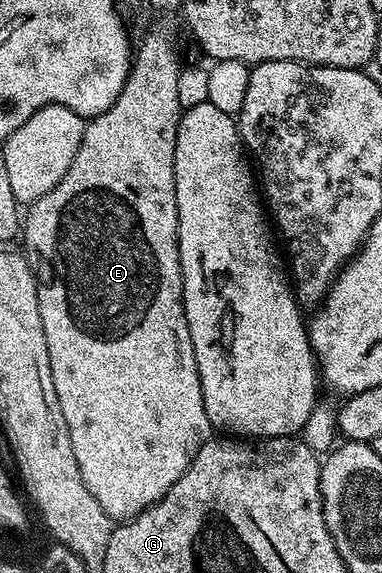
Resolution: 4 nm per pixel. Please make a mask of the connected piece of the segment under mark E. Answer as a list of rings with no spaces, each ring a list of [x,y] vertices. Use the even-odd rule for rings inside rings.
[[[158,18],[151,24],[150,31],[146,34],[146,39],[144,39],[139,46],[137,43],[136,49],[133,51],[130,74],[126,78],[126,83],[120,92],[120,96],[116,100],[116,104],[112,104],[112,108],[108,108],[108,112],[98,114],[96,117],[86,122],[86,131],[80,140],[80,148],[76,152],[76,156],[72,160],[68,172],[64,172],[64,180],[60,180],[60,184],[56,184],[56,188],[52,188],[52,192],[44,192],[44,196],[40,196],[40,200],[29,203],[27,210],[30,211],[28,211],[27,214],[25,211],[24,225],[20,230],[20,242],[23,242],[21,245],[24,247],[26,262],[30,266],[30,270],[34,274],[34,279],[38,285],[40,324],[44,324],[44,340],[48,340],[48,360],[52,364],[52,384],[56,388],[56,396],[60,400],[60,412],[64,412],[64,424],[68,424],[68,432],[72,436],[72,452],[76,456],[76,464],[80,468],[80,476],[84,480],[88,492],[92,492],[92,496],[96,496],[96,504],[100,504],[100,508],[104,508],[104,512],[112,520],[129,520],[135,518],[140,511],[147,510],[148,507],[158,503],[172,488],[172,484],[176,484],[176,480],[180,480],[180,476],[184,476],[184,472],[192,464],[196,452],[200,452],[202,445],[209,442],[212,437],[212,427],[208,420],[208,412],[204,412],[204,392],[200,384],[200,372],[196,364],[196,352],[192,348],[192,336],[188,332],[188,320],[184,312],[184,304],[182,303],[182,269],[180,268],[180,252],[178,251],[178,209],[176,208],[174,153],[176,152],[178,121],[182,119],[184,108],[180,104],[180,96],[176,89],[180,61],[178,62],[178,50],[174,47],[173,38],[174,26],[168,19]]]

